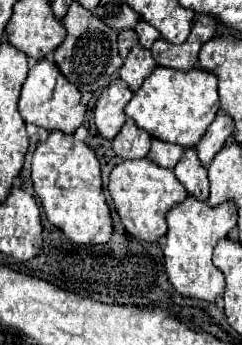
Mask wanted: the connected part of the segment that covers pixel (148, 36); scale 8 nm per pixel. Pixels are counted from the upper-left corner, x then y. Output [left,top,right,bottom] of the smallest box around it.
[135,19,159,49]

